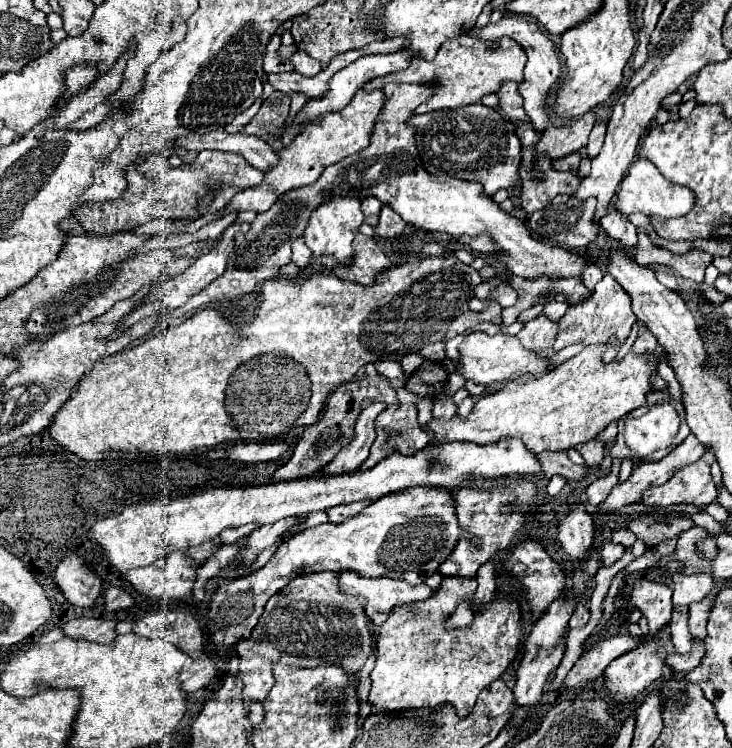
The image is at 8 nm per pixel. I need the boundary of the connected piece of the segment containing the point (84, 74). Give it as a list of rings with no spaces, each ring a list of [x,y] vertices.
[[[76,65],[66,73],[66,85],[68,85],[66,93],[70,93],[70,95],[78,93],[80,89],[88,87],[94,79],[96,79],[94,65]]]

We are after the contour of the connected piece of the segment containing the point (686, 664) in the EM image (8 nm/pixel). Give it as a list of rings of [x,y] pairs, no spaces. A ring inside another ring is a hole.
[[[692,639],[692,649],[686,655],[680,655],[676,649],[672,649],[670,657],[666,657],[666,665],[672,671],[684,671],[684,673],[688,673],[688,671],[692,671],[700,663],[702,655],[704,655],[704,647],[696,639]]]

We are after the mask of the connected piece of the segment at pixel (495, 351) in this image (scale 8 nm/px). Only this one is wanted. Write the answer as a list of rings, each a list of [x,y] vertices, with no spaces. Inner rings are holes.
[[[468,333],[458,347],[458,353],[460,353],[460,357],[456,361],[458,373],[464,379],[472,379],[482,385],[494,385],[498,381],[512,381],[512,379],[528,375],[528,373],[539,378],[549,371],[548,359],[540,359],[532,351],[526,351],[520,345],[518,337],[504,335],[504,333],[498,333],[494,337],[490,337],[486,333]]]

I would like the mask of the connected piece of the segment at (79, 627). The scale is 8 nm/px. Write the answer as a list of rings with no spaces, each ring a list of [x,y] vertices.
[[[74,619],[68,621],[62,631],[66,637],[70,639],[88,639],[88,641],[96,641],[96,643],[104,643],[104,645],[112,645],[114,637],[116,637],[116,621],[108,621],[108,619]]]

